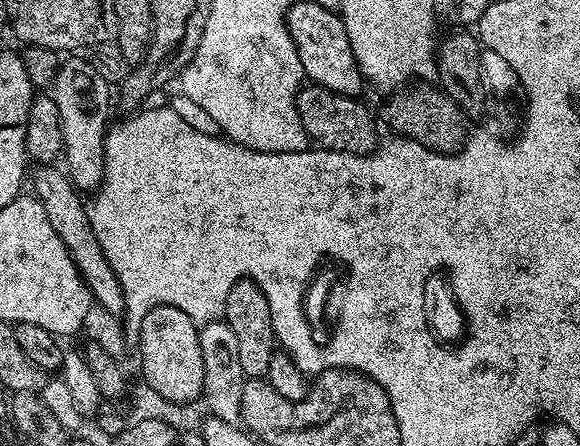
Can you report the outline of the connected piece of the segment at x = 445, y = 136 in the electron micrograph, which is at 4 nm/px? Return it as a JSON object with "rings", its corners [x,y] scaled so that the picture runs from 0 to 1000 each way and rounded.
{"rings":[[[721,182],[712,191],[695,193],[691,202],[674,211],[667,222],[672,224],[660,235],[659,258],[672,274],[672,285],[679,291],[674,296],[714,312],[724,325],[747,339],[771,343],[781,341],[784,332],[803,318],[807,260],[802,249],[790,242],[786,226],[779,226],[779,217],[769,213],[760,193]]]}

